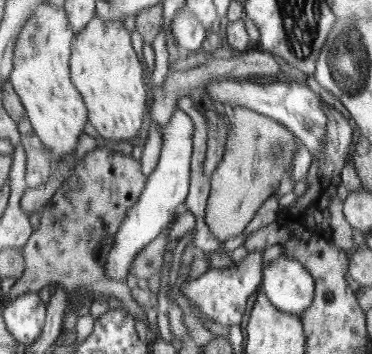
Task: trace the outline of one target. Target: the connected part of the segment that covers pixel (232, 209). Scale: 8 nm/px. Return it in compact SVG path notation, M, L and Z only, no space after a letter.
M232 106L226 109L230 122L227 144L220 151L221 161L210 178L210 193L206 204L205 222L220 242L239 236L261 204L277 190L287 170L293 168L297 154L297 138L275 118L256 110Z

